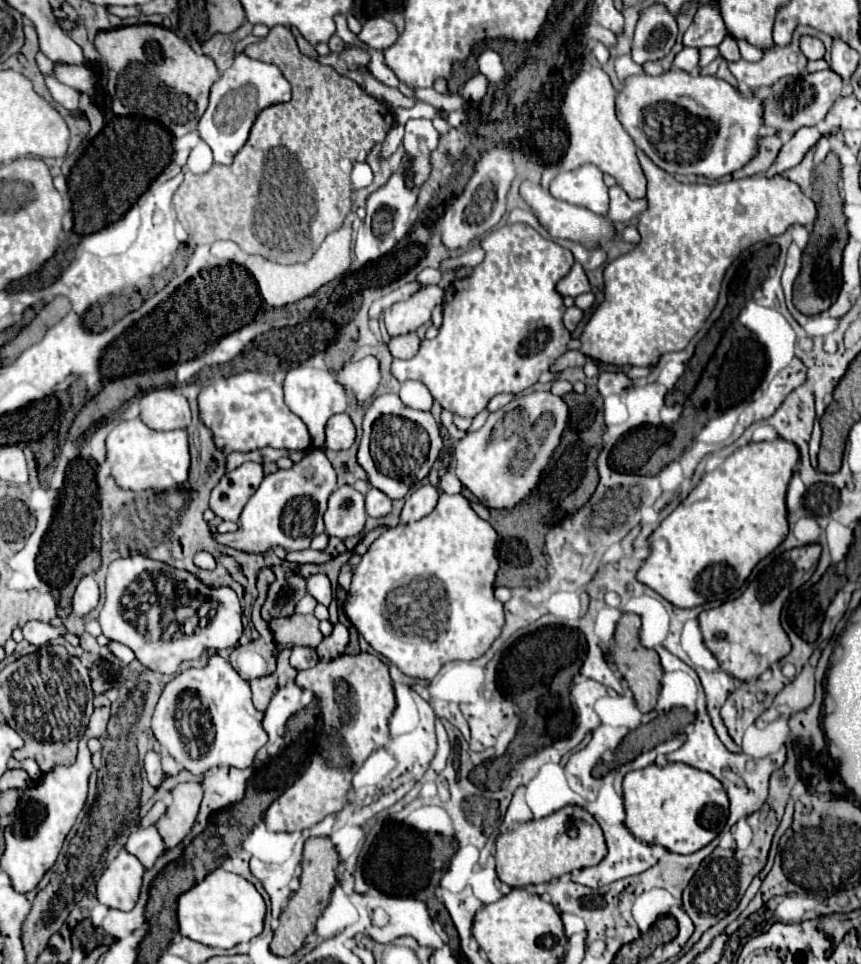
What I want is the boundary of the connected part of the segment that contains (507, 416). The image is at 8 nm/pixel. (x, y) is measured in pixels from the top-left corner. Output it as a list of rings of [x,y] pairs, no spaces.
[[[540,390],[518,394],[510,404],[506,404],[498,412],[490,414],[480,430],[466,434],[456,444],[456,462],[458,462],[456,474],[458,474],[458,478],[488,508],[516,506],[530,494],[532,488],[536,488],[540,472],[548,466],[550,456],[560,442],[566,420],[568,420],[568,406],[564,404],[564,400],[560,396],[554,396],[552,392],[540,392]]]

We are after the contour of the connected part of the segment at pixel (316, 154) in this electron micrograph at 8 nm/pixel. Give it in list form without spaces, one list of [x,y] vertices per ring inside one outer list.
[[[284,26],[272,28],[262,42],[246,46],[244,54],[262,62],[276,64],[286,76],[286,80],[292,84],[292,100],[288,104],[270,106],[258,116],[258,120],[252,126],[248,142],[236,154],[230,166],[214,166],[210,172],[202,176],[186,172],[184,184],[174,194],[174,208],[178,212],[180,224],[196,242],[212,244],[216,240],[232,240],[246,254],[260,254],[270,262],[278,264],[306,262],[320,248],[322,240],[342,226],[346,214],[350,212],[352,168],[356,162],[366,160],[374,144],[384,142],[388,130],[394,126],[392,110],[380,104],[370,94],[366,94],[354,80],[340,76],[332,66],[322,66],[318,60],[304,56],[298,50],[292,32]]]

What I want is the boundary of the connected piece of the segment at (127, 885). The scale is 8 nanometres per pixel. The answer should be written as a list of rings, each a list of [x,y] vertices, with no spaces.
[[[120,850],[96,884],[98,900],[110,908],[132,910],[140,894],[144,870],[146,868],[142,868],[142,862],[136,856]]]

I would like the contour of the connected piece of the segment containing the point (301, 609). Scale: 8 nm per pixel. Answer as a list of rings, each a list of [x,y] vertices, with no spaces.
[[[307,594],[302,600],[300,600],[296,607],[295,613],[298,614],[309,614],[313,613],[314,609],[318,603],[314,598],[312,598],[309,594]]]

